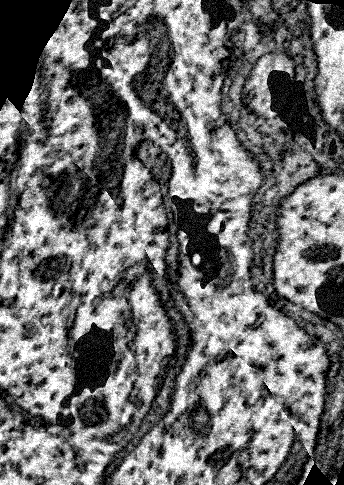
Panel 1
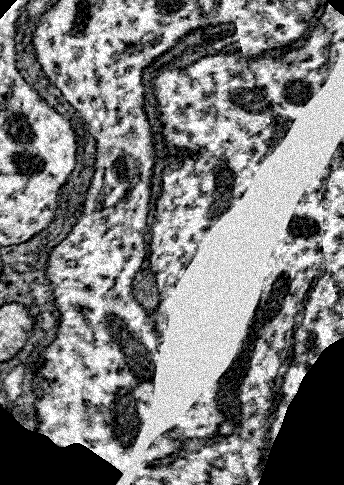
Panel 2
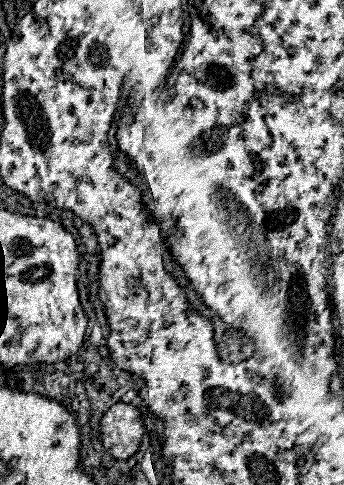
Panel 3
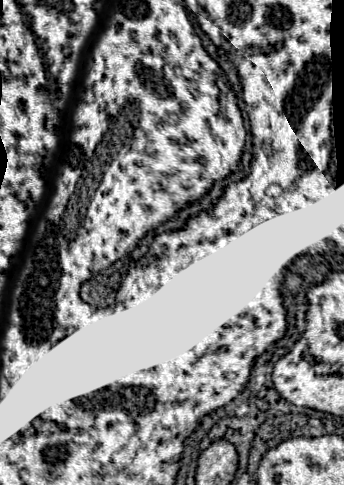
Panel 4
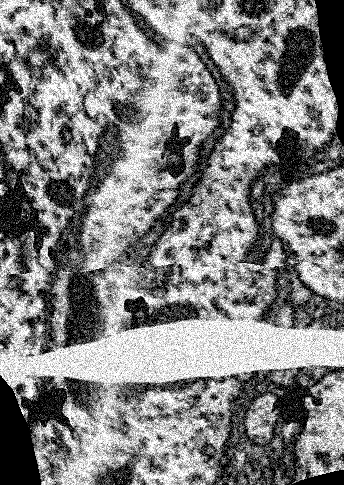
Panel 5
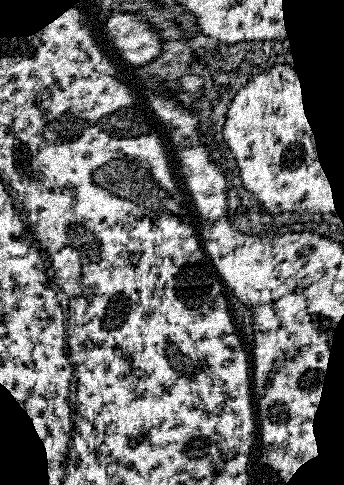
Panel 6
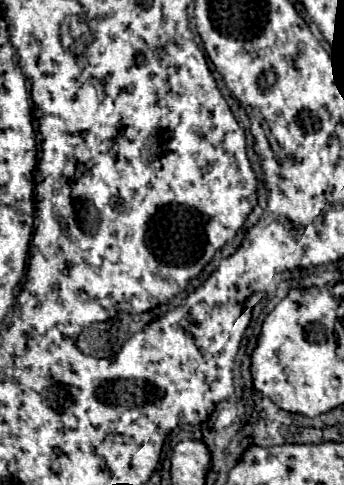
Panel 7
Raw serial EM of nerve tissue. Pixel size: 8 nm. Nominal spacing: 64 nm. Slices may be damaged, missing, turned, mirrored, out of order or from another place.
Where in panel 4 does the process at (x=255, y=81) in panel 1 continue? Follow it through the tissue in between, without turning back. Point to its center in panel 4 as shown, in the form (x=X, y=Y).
(x=218, y=466)

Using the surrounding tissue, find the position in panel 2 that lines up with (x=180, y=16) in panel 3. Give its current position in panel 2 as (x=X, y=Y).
(x=310, y=18)

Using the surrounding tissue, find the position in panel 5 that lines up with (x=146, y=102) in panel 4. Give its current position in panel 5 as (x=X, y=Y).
(x=118, y=134)

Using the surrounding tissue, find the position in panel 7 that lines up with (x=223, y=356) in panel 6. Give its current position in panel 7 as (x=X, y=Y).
(x=194, y=156)

